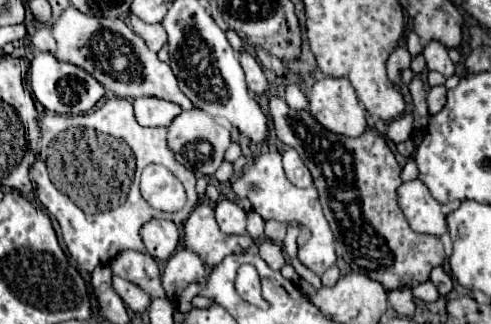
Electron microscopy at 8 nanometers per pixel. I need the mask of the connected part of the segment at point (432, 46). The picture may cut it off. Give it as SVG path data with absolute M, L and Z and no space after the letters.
M437 41L427 43L425 49L423 49L423 57L425 57L425 61L427 61L429 71L439 71L439 73L445 75L445 77L453 75L455 65L453 65L453 61L451 61L449 55L447 55L447 47L445 47L445 45L441 45L441 43L437 43Z

